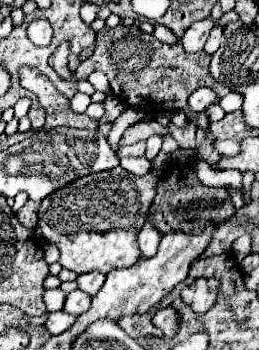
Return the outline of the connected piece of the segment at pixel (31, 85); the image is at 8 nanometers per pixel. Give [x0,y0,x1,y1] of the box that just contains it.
[19,67,99,130]

